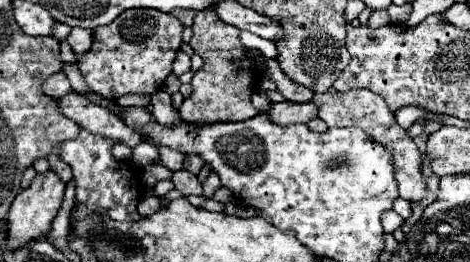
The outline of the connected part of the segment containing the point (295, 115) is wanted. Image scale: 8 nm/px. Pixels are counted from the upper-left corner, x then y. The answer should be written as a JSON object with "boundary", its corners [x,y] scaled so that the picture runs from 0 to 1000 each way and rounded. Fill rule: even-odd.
{"boundary":[[[583,389],[574,397],[574,420],[566,427],[566,443],[596,473],[596,481],[617,481],[617,473],[630,473],[630,466],[660,466],[664,450],[672,450],[672,427],[668,405],[660,405],[660,389],[651,397],[617,397],[617,389]]]}

